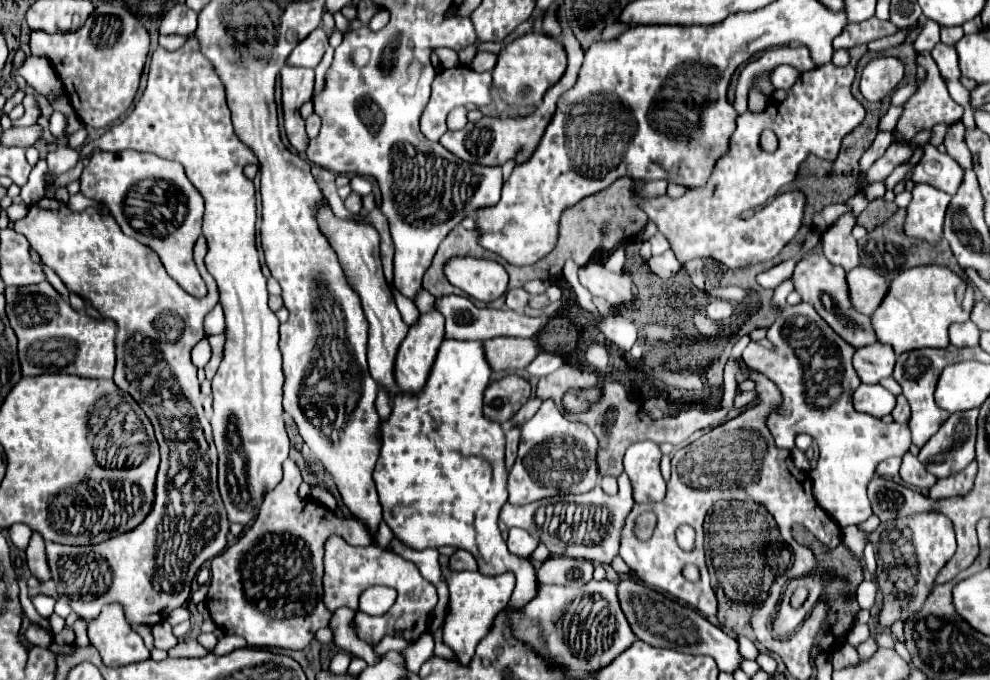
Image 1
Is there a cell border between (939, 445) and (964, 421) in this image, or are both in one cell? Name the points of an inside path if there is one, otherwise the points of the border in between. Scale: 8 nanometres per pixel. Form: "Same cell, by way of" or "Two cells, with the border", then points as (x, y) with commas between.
Same cell, by way of (948, 441)

